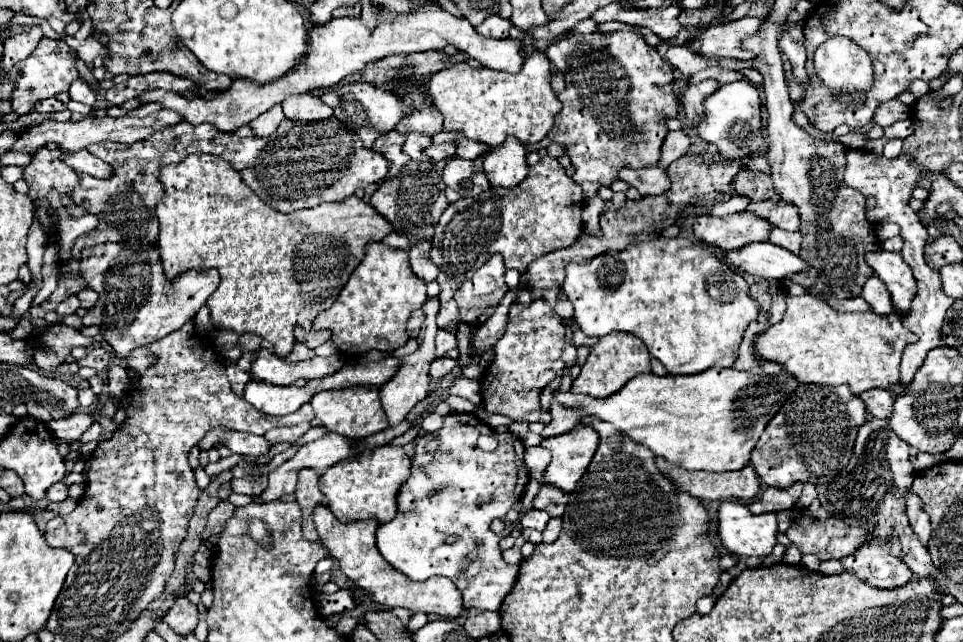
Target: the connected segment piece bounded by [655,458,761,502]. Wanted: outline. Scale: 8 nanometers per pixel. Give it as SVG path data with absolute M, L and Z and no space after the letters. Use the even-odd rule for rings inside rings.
M657 458L655 460L659 470L673 480L673 484L699 498L699 500L743 500L749 502L753 500L759 490L761 490L761 480L757 476L757 472L753 470L753 466L745 466L737 472L689 472L683 470L671 462L667 462L665 458Z

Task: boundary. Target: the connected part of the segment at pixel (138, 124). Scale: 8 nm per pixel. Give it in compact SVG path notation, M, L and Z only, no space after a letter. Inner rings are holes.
M159 110L159 112L155 112L151 116L145 116L145 118L135 118L135 116L125 116L125 118L111 118L111 116L91 118L91 116L87 116L81 122L45 122L45 124L39 124L35 128L29 128L29 130L21 132L17 136L15 146L13 146L13 152L37 152L47 142L57 142L59 148L67 150L67 152L75 152L75 150L81 150L81 148L85 148L89 144L103 142L103 140L115 140L115 142L133 144L133 142L149 138L157 130L163 130L167 126L175 126L181 120L183 120L183 116L177 114L175 110Z

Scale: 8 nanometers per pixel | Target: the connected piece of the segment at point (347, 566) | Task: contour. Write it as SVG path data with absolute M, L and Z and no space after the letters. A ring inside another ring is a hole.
M317 506L315 510L315 526L321 536L321 544L329 550L329 554L339 562L339 568L343 574L359 588L363 588L375 602L385 604L389 608L401 606L411 612L425 612L425 614L437 614L443 618L459 618L463 612L463 598L459 594L459 588L449 578L429 578L423 582L413 582L405 574L399 574L393 566L387 566L383 562L383 556L377 550L375 544L375 530L379 522L375 520L361 520L361 522L339 522L327 506Z

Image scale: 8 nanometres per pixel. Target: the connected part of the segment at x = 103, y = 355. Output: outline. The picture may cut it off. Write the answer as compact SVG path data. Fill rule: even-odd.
M95 346L83 358L79 358L77 364L79 366L89 366L89 368L95 368L97 372L101 372L101 370L105 370L109 366L109 354L105 352L105 348Z

